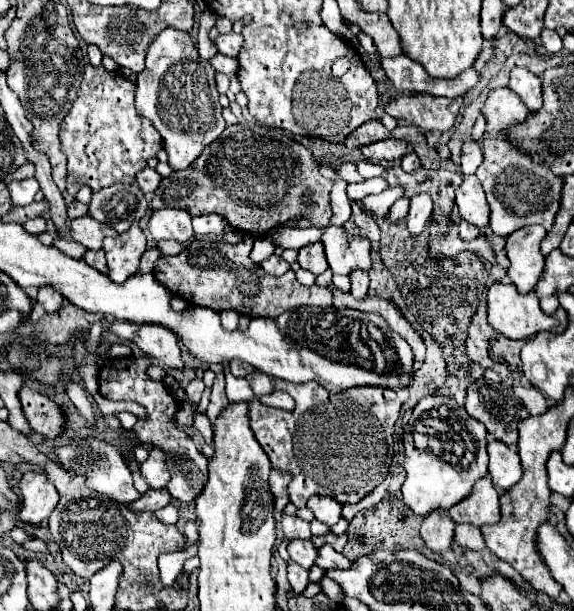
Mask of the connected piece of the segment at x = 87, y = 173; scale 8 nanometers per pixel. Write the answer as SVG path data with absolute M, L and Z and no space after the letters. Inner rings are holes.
M86 65L78 99L72 103L70 113L60 123L60 147L68 159L68 179L66 179L68 195L74 197L82 185L88 185L96 193L114 183L134 183L134 175L142 171L142 167L146 167L146 161L162 149L160 133L148 119L136 113L134 91L136 85L130 79L122 77L120 73L106 71L104 65L98 67Z

